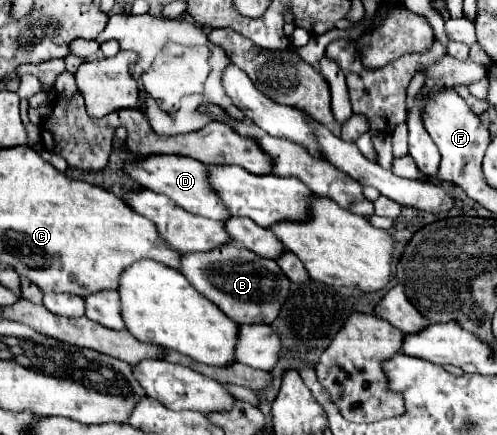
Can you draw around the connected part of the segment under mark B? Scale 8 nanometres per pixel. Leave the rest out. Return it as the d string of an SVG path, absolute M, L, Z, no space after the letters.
M225 245L215 251L205 253L187 253L181 257L181 273L187 281L209 301L219 305L239 325L255 325L265 323L271 325L277 315L279 307L287 301L291 281L273 259L263 259L253 251L247 251L237 245Z

